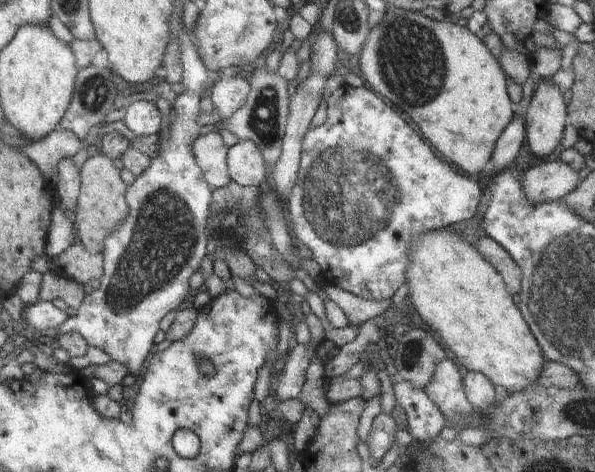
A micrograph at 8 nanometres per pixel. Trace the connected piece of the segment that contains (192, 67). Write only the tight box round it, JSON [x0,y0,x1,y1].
[61,29,211,375]

